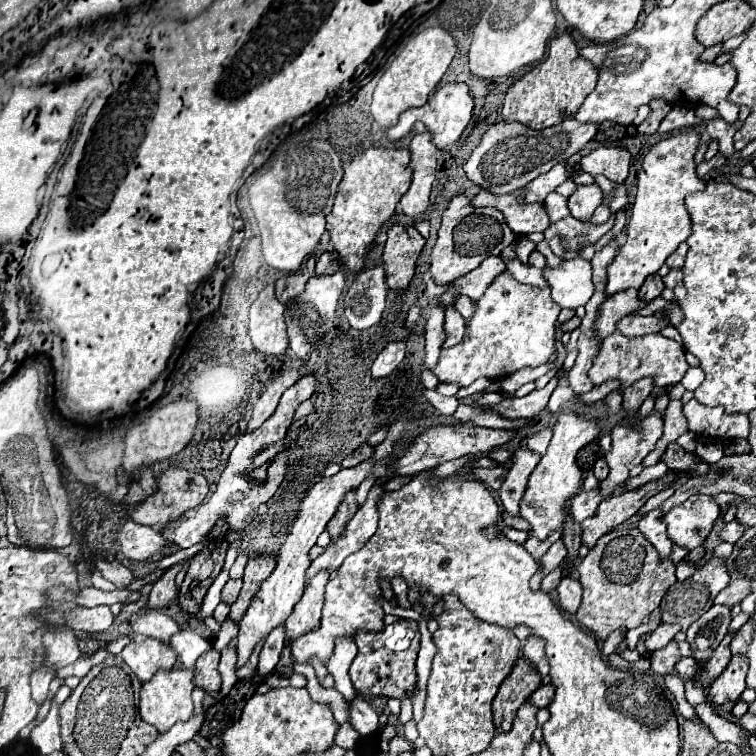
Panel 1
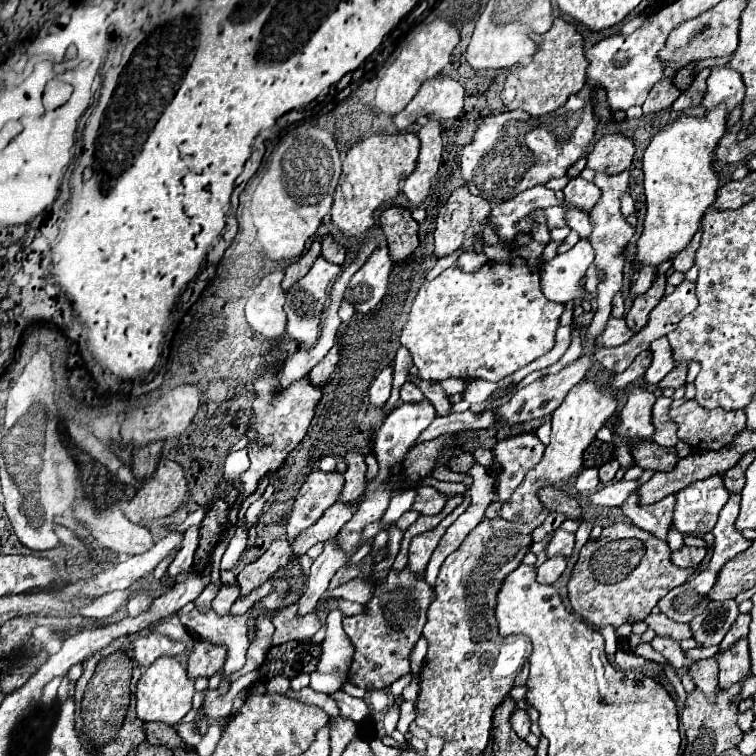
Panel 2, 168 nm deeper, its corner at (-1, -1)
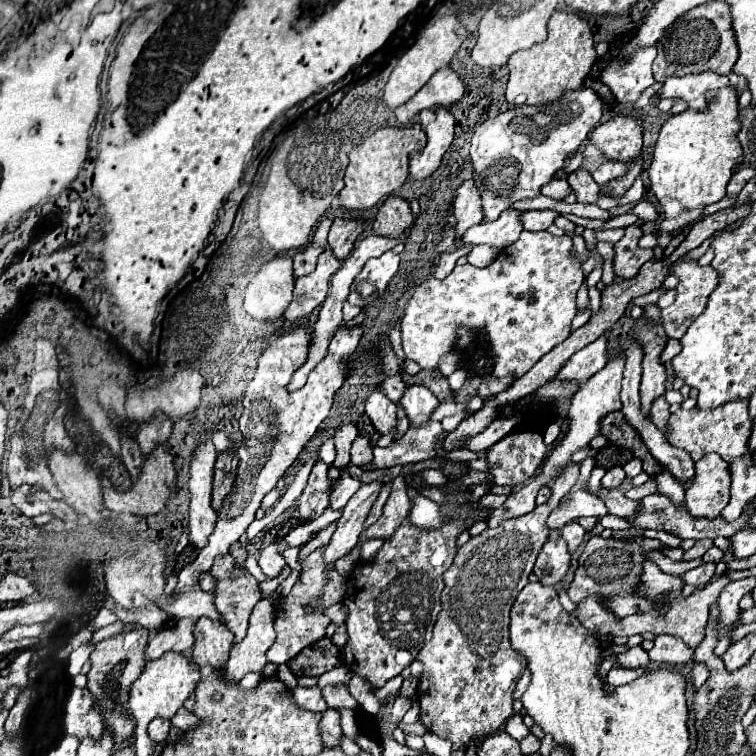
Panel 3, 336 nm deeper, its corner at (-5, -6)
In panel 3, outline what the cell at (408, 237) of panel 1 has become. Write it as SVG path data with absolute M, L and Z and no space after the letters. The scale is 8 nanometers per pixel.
M390 196L378 210L374 220L374 234L382 234L388 238L400 238L400 234L408 232L414 224L410 204L398 196Z

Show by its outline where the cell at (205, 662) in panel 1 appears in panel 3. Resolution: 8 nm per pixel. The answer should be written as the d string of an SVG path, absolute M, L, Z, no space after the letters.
M202 618L202 622L196 622L194 626L194 638L192 664L198 668L210 666L214 670L222 670L228 662L234 634L222 622Z

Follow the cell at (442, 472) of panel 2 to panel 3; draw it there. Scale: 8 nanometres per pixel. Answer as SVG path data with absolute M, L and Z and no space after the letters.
M424 470L420 476L422 476L430 486L442 486L442 484L446 482L446 478L444 478L444 474L442 474L440 470Z

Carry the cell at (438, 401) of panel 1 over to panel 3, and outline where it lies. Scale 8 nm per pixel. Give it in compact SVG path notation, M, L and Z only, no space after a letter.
M400 374L388 376L388 378L380 384L380 388L388 394L388 398L390 398L392 402L400 402L400 398L402 398L402 396L406 394L406 390L408 390L408 386L404 384L404 380L402 380Z

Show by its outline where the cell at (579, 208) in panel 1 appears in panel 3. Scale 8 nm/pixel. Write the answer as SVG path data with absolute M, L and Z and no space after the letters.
M578 168L576 172L572 172L568 176L568 184L572 186L572 190L576 194L576 202L596 204L600 200L600 186L596 186L596 182L590 178L590 174L584 172L582 168Z

